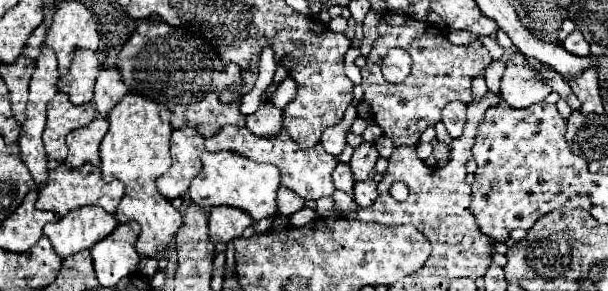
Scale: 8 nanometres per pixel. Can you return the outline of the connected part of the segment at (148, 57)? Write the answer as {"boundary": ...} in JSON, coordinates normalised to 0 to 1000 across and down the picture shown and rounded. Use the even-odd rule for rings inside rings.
{"boundary":[[[235,69],[196,172],[189,234],[199,241],[212,316],[235,323],[278,371],[285,440],[314,433],[327,447],[331,467],[344,474],[373,426],[403,433],[403,399],[393,385],[393,344],[383,357],[360,351],[360,323],[370,302],[396,289],[396,247],[390,220],[363,220],[347,151],[331,131],[304,131],[271,76]]]}

